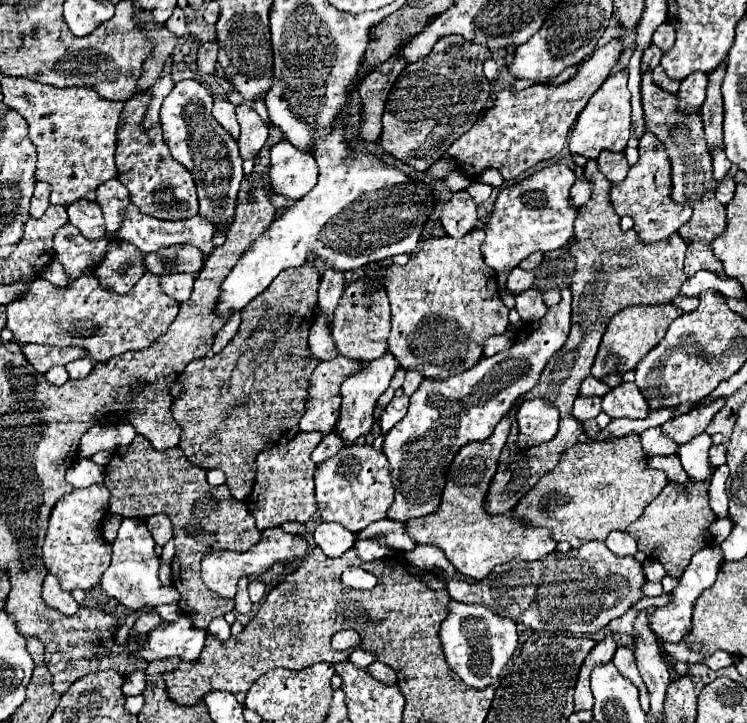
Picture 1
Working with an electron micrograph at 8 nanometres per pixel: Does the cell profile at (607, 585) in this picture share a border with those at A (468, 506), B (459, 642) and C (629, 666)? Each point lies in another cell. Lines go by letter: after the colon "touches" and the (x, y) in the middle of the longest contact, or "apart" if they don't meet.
A: touches (511, 561)
B: touches (485, 607)
C: apart

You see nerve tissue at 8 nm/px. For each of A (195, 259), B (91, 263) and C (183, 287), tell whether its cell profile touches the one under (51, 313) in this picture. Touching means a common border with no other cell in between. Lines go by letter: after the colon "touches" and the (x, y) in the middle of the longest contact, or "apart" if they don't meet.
A: touches (154, 273)
B: touches (79, 277)
C: touches (166, 293)

